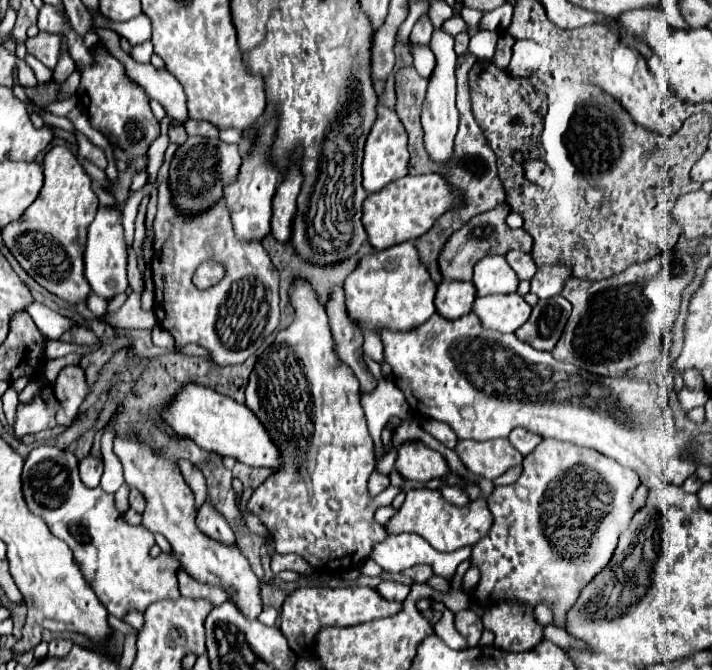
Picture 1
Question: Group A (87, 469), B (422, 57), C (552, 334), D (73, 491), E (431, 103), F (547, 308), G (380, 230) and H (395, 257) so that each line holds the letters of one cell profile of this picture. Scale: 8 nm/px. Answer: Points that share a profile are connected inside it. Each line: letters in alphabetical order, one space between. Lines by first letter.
A
B
C F
D
E
G
H

